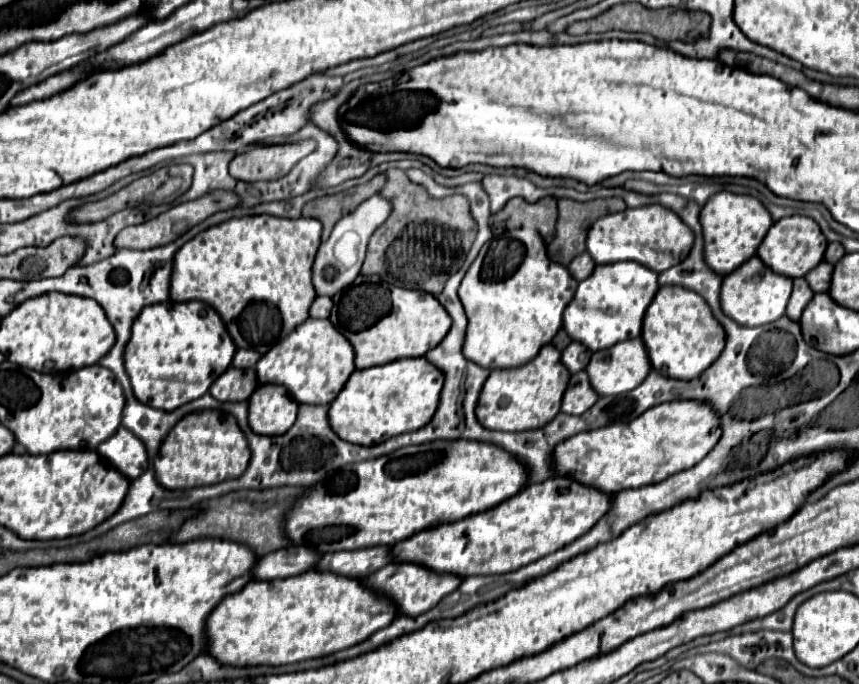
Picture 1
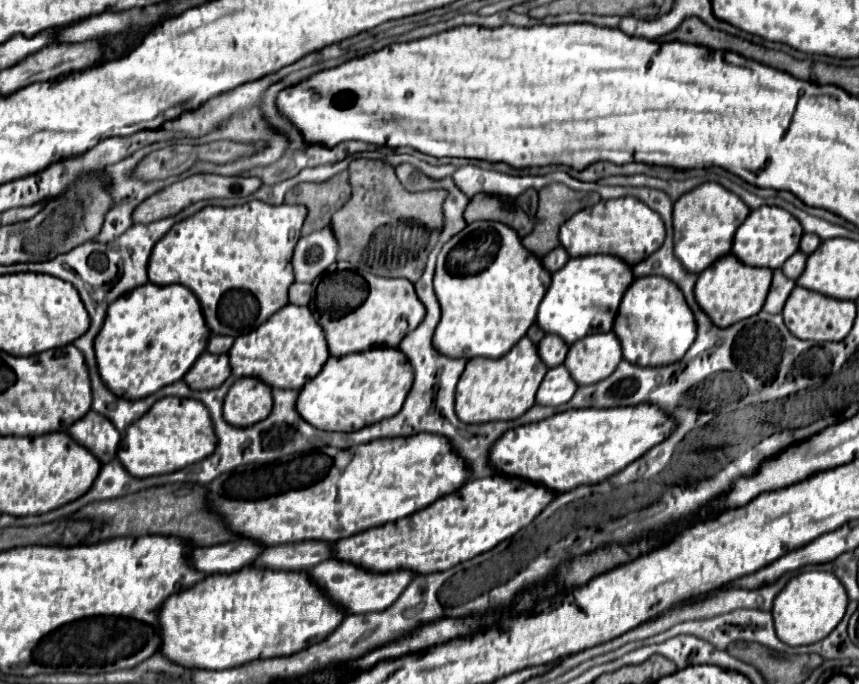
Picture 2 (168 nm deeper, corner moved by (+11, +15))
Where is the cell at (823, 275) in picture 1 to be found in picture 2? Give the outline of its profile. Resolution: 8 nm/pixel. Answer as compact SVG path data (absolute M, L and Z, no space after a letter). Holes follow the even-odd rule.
M796 252L796 256L792 256L792 258L788 258L786 262L784 262L784 268L780 268L790 280L796 280L800 274L802 274L802 270L804 270L804 264L806 264L806 254L802 254L802 252Z

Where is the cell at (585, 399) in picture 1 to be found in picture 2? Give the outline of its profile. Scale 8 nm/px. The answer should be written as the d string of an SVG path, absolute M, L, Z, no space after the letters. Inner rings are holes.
M564 366L550 368L536 392L536 404L554 406L554 408L562 406L574 396L576 388L578 388L576 382L572 380L572 376Z

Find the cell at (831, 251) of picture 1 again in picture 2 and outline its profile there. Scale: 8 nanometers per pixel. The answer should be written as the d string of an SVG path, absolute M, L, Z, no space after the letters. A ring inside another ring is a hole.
M804 234L802 240L800 240L800 248L798 250L804 252L804 254L812 254L818 246L820 246L820 238L816 234Z

